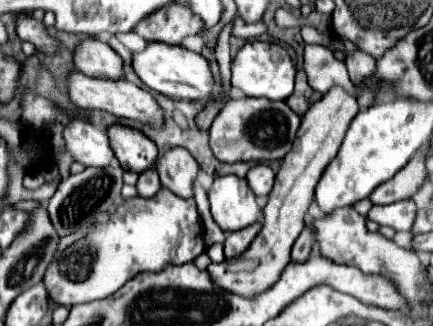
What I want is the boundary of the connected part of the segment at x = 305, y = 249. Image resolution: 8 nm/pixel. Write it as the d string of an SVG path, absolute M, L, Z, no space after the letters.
M307 222L305 228L303 228L303 232L299 234L299 240L293 244L291 260L303 260L313 246L315 246L315 230L313 230L311 222Z

